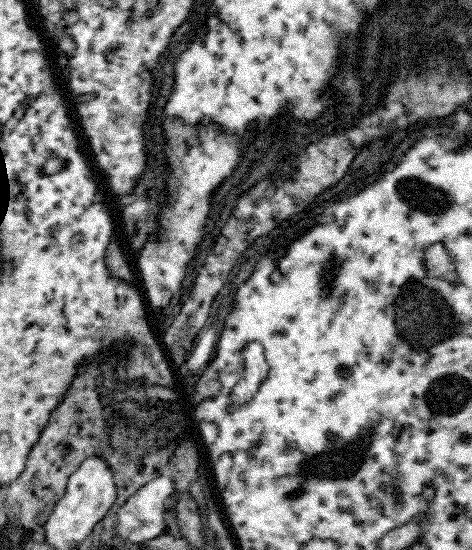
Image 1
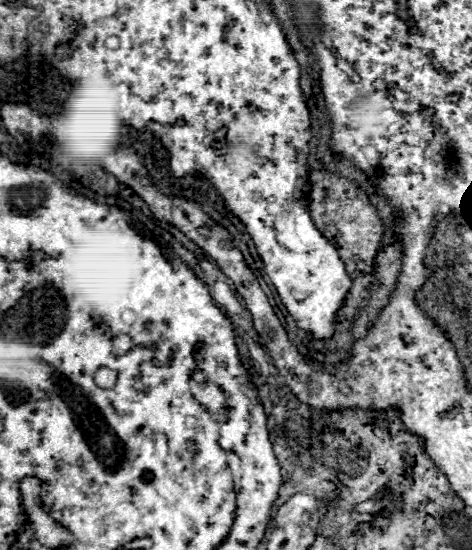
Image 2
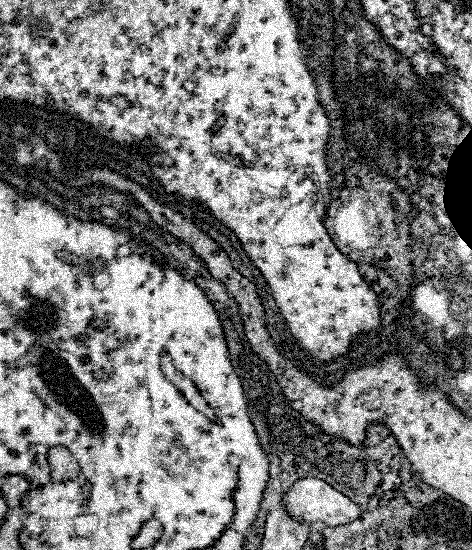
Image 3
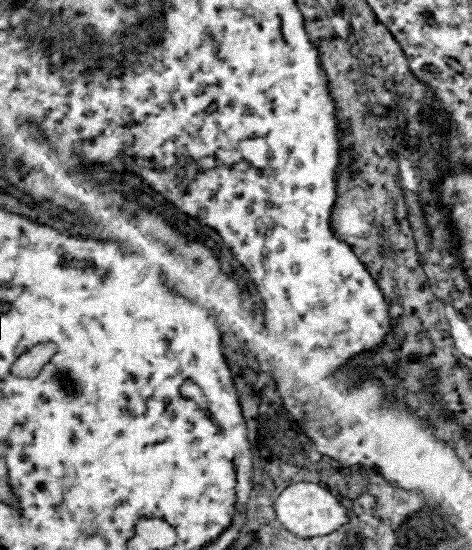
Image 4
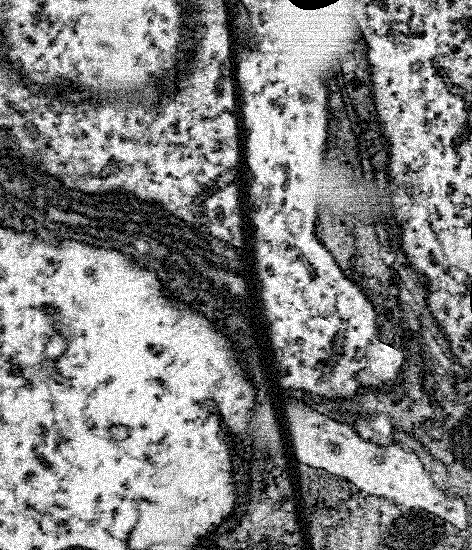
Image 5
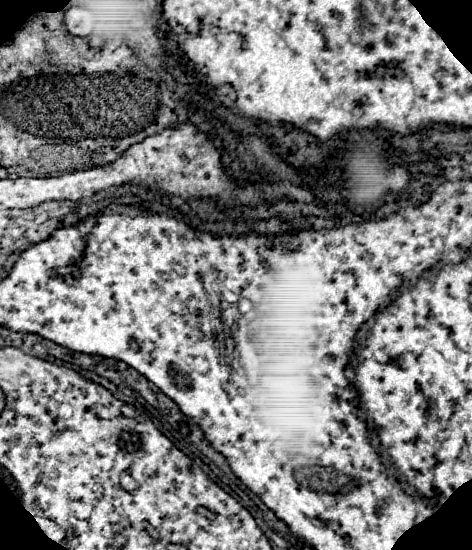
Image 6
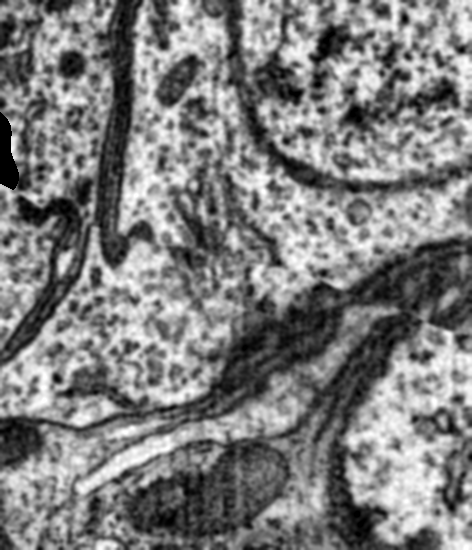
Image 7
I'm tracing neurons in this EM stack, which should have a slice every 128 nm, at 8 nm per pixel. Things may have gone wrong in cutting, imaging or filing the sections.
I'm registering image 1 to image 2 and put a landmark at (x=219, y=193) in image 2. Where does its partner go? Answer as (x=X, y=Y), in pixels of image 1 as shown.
(x=239, y=198)

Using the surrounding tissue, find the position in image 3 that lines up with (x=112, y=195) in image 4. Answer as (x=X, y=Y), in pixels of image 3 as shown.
(x=119, y=198)

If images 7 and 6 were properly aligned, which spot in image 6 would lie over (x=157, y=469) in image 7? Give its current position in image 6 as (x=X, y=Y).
(x=62, y=159)

